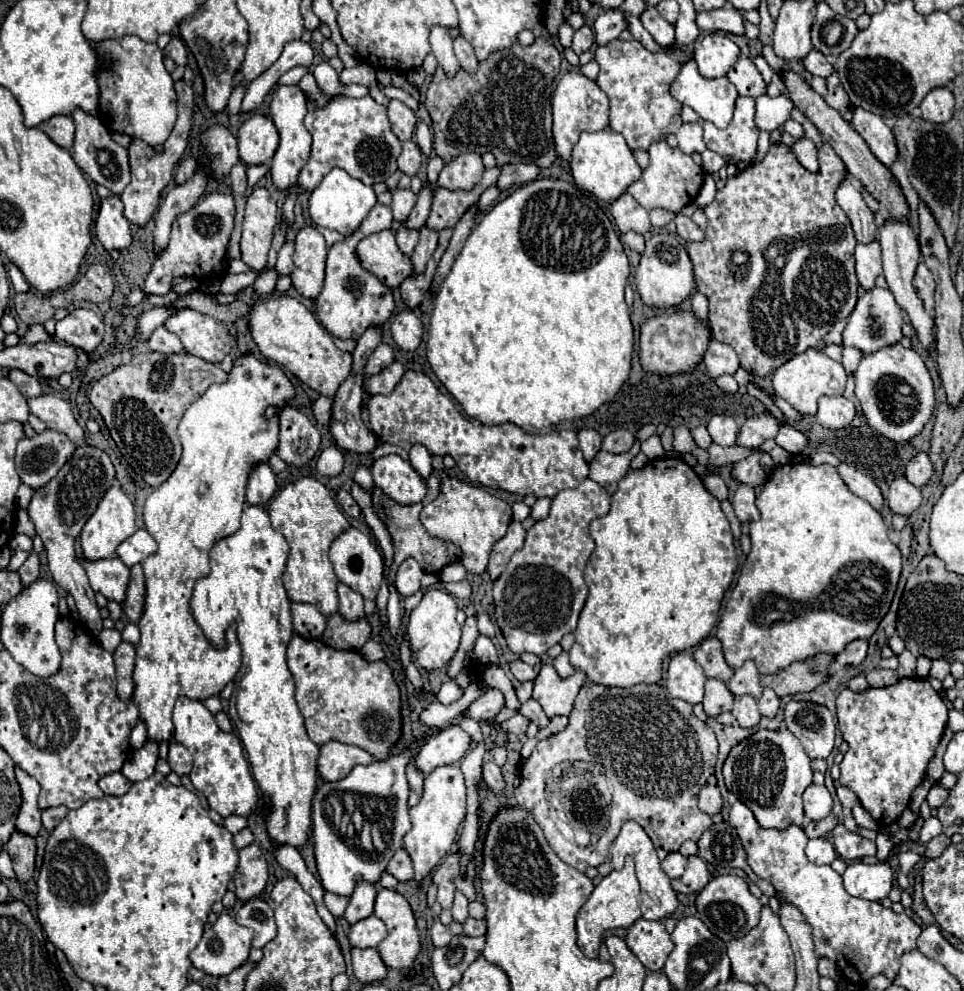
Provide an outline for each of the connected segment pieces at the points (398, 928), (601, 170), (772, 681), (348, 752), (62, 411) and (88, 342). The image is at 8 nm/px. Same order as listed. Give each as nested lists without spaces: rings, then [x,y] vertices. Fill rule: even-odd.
[[[379,889],[375,899],[375,915],[387,925],[387,937],[377,951],[387,967],[407,969],[419,953],[419,931],[407,899],[391,889]]]
[[[603,129],[595,133],[581,133],[577,145],[573,147],[571,159],[571,175],[579,188],[587,191],[596,200],[615,201],[619,195],[627,191],[627,187],[641,177],[641,169],[633,159],[633,151],[627,147],[625,137],[621,133]]]
[[[817,653],[807,657],[805,661],[795,661],[787,669],[763,675],[761,685],[773,689],[779,697],[807,693],[829,681],[829,665],[833,663],[835,655],[831,653]]]
[[[329,741],[319,749],[319,775],[323,777],[323,781],[339,781],[347,777],[347,773],[355,765],[371,765],[371,763],[373,757],[355,745]]]
[[[41,395],[35,399],[29,399],[29,409],[31,413],[35,413],[49,429],[65,433],[73,443],[85,443],[87,435],[85,429],[79,427],[71,405],[61,399],[61,397],[53,397],[53,395]]]
[[[75,309],[65,319],[57,321],[55,339],[87,353],[95,351],[103,341],[103,321],[91,309]]]

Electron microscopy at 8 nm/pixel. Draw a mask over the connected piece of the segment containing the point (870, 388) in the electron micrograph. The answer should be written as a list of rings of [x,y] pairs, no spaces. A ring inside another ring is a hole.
[[[901,343],[863,355],[855,371],[855,395],[869,427],[895,443],[903,443],[919,435],[935,407],[935,389],[923,359],[913,349],[905,349]]]

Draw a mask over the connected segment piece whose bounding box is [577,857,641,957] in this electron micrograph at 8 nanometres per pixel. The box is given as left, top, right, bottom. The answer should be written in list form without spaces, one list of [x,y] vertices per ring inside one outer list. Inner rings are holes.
[[[627,857],[625,867],[619,871],[611,871],[607,877],[601,879],[601,883],[595,887],[587,903],[581,907],[577,915],[577,945],[587,957],[599,957],[601,949],[601,937],[609,929],[617,927],[631,927],[641,917],[639,911],[639,881],[635,875],[635,863],[633,857]]]

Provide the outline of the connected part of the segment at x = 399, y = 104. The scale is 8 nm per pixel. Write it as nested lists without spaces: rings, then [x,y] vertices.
[[[391,99],[387,111],[389,111],[389,121],[391,121],[391,131],[399,137],[399,141],[413,139],[415,125],[417,125],[417,117],[413,109],[409,109],[403,101]]]

